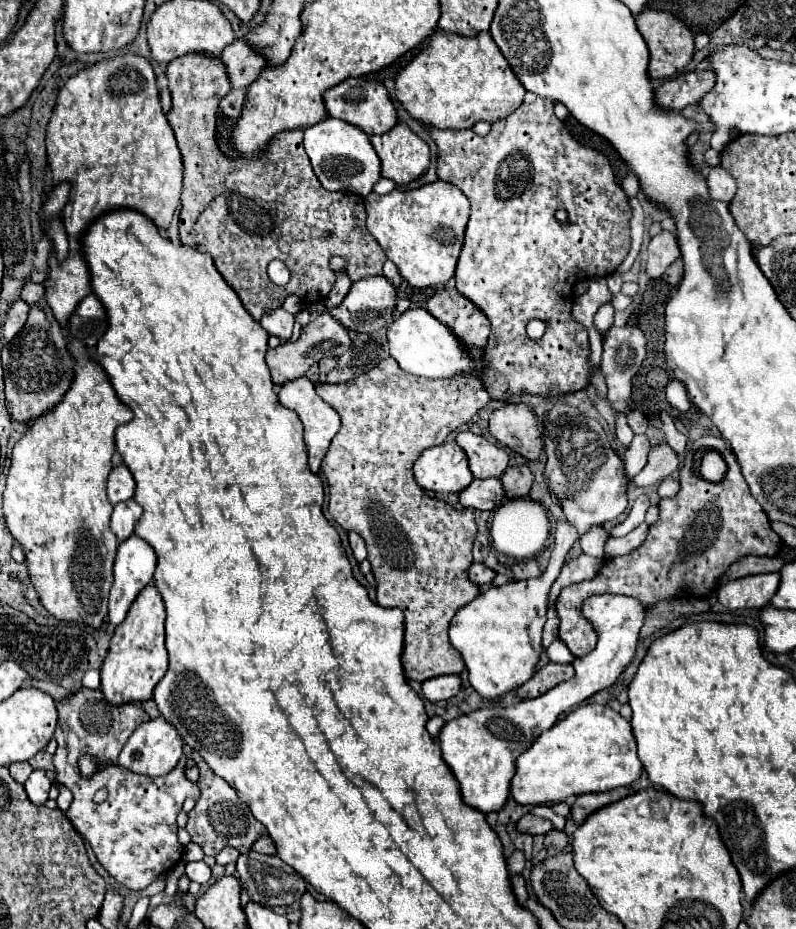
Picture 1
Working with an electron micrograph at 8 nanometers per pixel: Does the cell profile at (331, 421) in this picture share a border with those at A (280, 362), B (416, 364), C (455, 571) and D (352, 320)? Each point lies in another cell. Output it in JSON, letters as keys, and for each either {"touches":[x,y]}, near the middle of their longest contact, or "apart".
{"A":{"touches":[292,380]},"B":"apart","C":{"touches":[338,429]},"D":"apart"}

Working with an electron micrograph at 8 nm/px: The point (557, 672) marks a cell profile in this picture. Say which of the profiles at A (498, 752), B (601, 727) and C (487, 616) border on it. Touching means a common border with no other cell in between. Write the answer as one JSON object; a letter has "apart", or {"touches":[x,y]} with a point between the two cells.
{"A":{"touches":[552,688]},"B":"apart","C":{"touches":[526,681]}}

